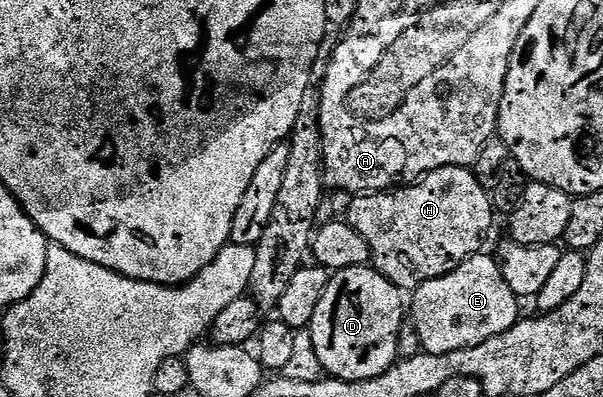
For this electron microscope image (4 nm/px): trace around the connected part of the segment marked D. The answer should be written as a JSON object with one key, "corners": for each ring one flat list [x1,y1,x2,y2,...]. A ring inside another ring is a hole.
{"corners":[[365,267,341,269,331,274,331,281,344,281,344,285,336,285,336,293,332,293,332,301,328,301,328,309,332,309,328,329,324,329,324,333,328,333,328,345,314,345,323,372,329,378,370,381,381,377,398,360,398,335,406,322,406,301,400,298,403,297,401,290,388,281,384,289,380,289,380,285,376,285,376,272,375,268]]}

